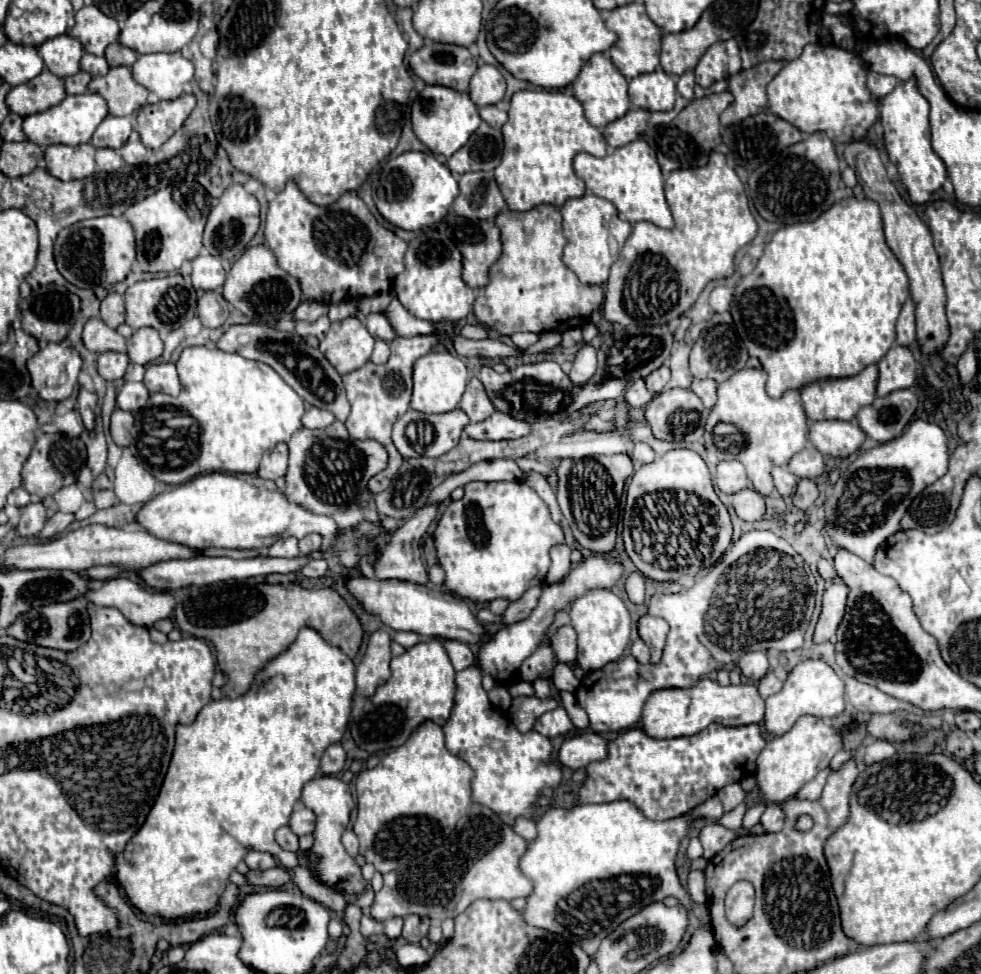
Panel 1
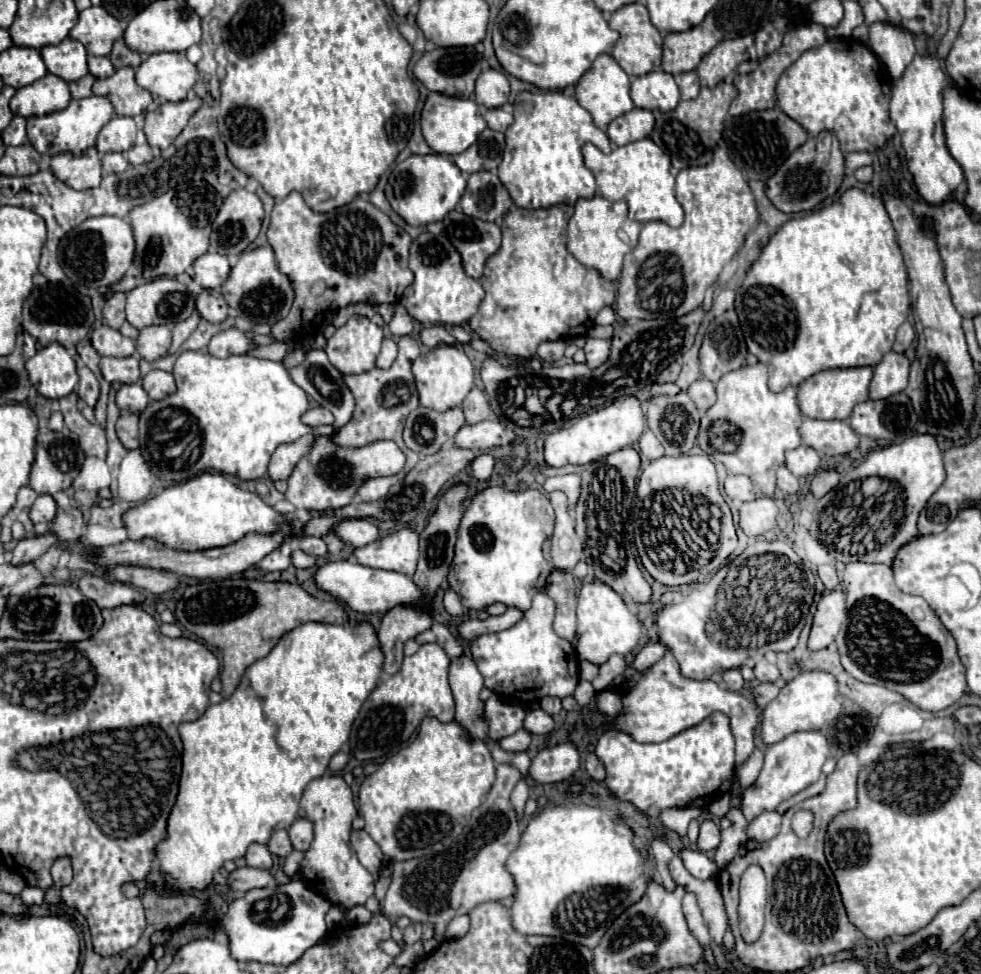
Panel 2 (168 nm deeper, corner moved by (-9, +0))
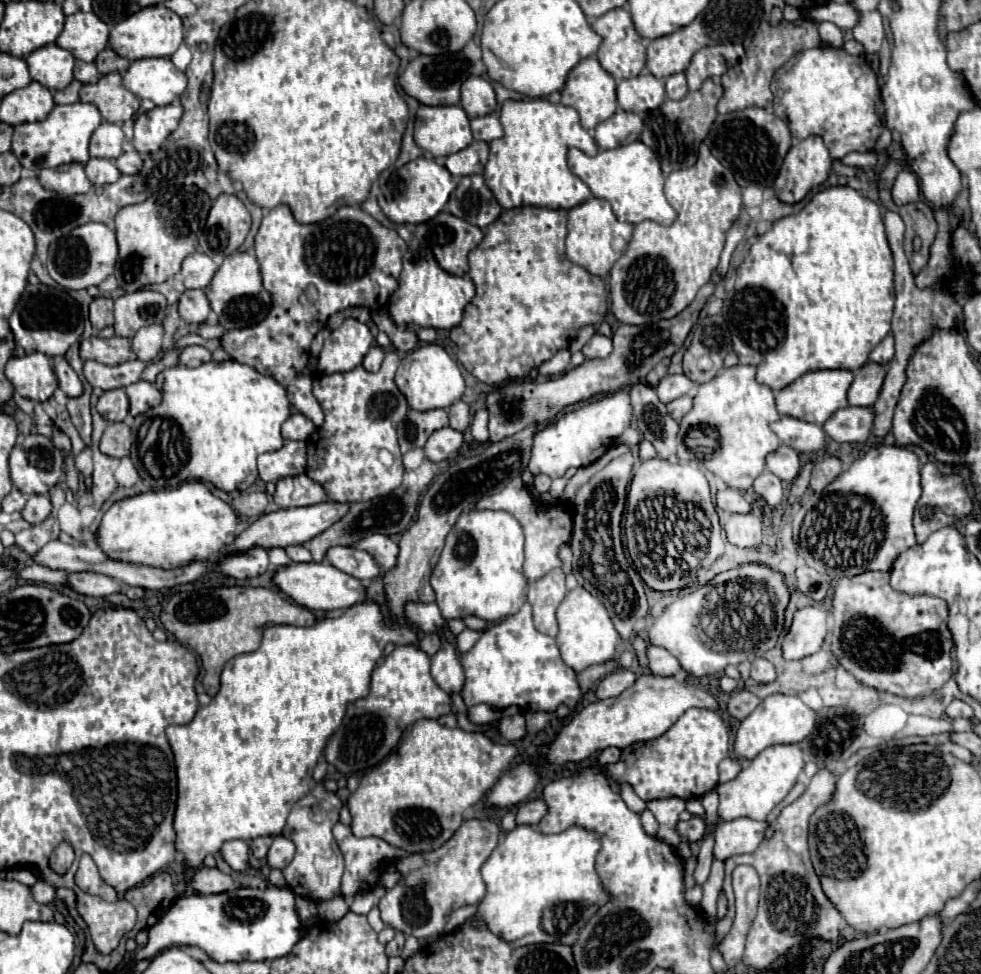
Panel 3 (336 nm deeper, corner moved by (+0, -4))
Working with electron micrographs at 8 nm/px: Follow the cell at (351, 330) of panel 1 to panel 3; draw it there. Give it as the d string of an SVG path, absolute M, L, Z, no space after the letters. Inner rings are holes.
M346 318L340 328L324 340L318 370L322 374L348 372L362 364L362 358L374 344L374 338L366 324L360 324L356 318Z

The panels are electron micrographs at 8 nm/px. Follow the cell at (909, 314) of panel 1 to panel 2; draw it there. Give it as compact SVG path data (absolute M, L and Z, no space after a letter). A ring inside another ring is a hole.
M909 322L901 324L899 330L897 330L897 340L895 340L895 344L893 344L893 352L905 352L905 350L911 346L913 338L915 338L913 326L911 326Z

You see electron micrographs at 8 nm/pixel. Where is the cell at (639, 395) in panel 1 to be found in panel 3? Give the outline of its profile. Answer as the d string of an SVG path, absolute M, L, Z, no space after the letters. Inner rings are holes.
M678 374L678 376L664 376L664 380L660 380L660 384L656 386L656 392L658 392L658 398L668 404L676 398L680 398L682 394L690 392L690 388L694 386L694 382L690 378L686 378L684 374Z

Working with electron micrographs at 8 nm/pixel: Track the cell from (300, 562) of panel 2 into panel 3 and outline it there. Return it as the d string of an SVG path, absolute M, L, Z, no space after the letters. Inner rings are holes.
M272 548L268 554L270 554L270 564L272 564L274 570L280 570L280 568L284 568L284 566L288 566L292 562L282 548Z

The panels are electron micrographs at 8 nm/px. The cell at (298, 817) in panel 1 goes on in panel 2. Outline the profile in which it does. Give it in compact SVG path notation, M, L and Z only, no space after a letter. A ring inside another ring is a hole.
M297 818L289 828L289 838L291 838L293 850L305 852L311 846L311 840L313 840L313 826L309 824L309 820Z

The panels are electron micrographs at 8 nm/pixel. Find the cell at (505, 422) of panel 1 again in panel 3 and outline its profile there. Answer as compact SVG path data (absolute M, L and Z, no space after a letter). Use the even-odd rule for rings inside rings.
M440 428L440 432L434 432L426 446L426 458L432 462L442 462L448 460L452 454L458 454L460 448L466 444L466 436L462 432L456 432L454 428Z

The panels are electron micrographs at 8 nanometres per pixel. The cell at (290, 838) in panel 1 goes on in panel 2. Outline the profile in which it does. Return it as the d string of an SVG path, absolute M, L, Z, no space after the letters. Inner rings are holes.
M277 830L277 832L273 832L271 838L269 838L269 842L267 842L267 848L269 848L269 852L275 854L275 856L281 856L281 858L289 856L293 848L291 848L291 844L289 844L287 830Z

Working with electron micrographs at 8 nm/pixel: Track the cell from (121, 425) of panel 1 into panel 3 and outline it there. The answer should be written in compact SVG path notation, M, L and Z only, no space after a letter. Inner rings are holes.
M110 422L108 428L104 430L102 442L100 442L100 450L108 456L114 458L124 458L130 454L130 428L124 422Z

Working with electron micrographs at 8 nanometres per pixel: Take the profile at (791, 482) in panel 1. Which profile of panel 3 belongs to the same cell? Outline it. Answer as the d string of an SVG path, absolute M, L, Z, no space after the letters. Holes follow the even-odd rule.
M762 472L756 480L754 480L754 490L770 504L776 506L780 504L782 496L784 496L784 488L782 488L782 480L778 476L774 476L772 472Z

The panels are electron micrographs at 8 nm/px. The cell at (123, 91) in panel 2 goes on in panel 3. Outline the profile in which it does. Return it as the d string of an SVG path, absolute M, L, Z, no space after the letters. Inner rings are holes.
M118 72L102 76L96 84L84 84L80 102L96 104L102 118L114 124L130 120L140 106L140 98L122 86L122 76Z

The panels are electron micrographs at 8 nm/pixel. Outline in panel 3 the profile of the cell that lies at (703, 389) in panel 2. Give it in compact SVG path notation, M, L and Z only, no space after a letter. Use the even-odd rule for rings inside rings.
M684 394L684 396L680 396L680 398L672 400L672 402L668 402L668 404L666 404L668 414L670 414L674 420L682 420L682 418L690 412L692 400L694 400L694 398L692 398L690 394Z

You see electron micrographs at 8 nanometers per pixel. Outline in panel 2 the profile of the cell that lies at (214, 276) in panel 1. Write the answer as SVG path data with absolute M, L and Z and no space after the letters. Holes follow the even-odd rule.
M203 254L195 260L193 264L193 270L195 270L195 282L203 288L219 288L227 276L229 276L229 260L221 254Z

